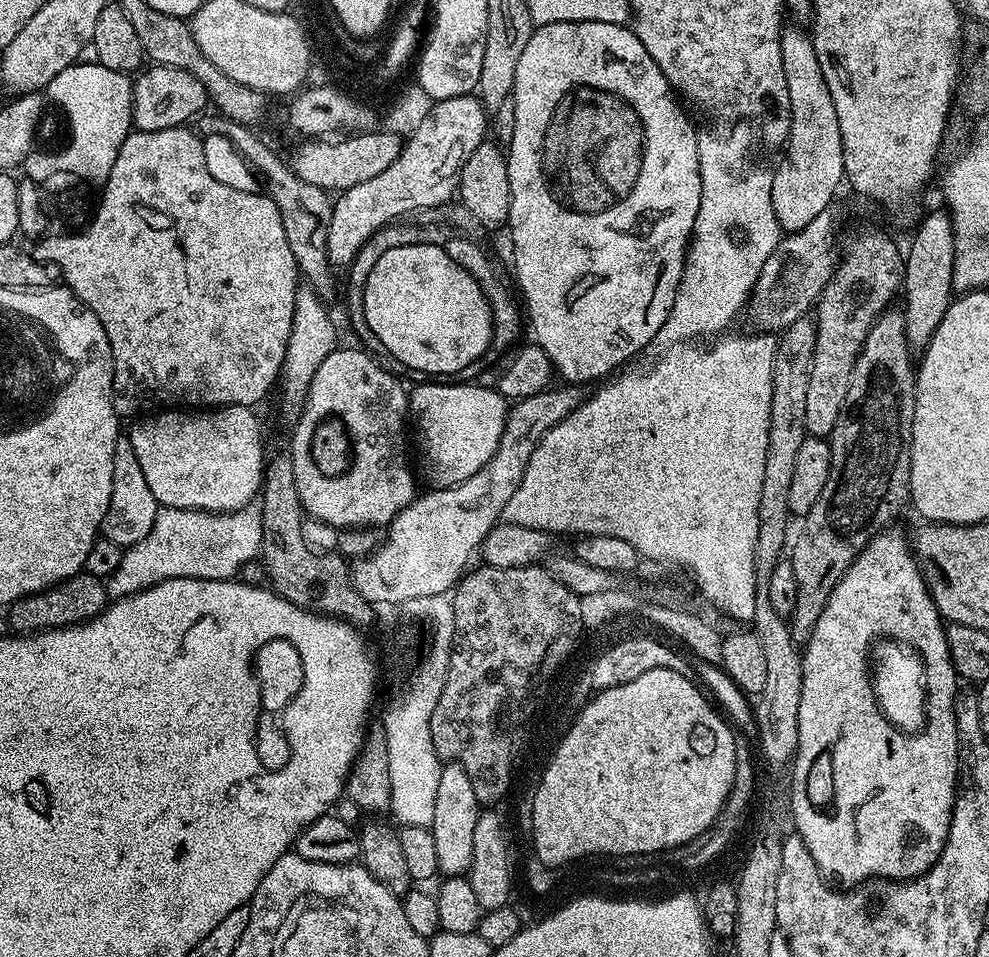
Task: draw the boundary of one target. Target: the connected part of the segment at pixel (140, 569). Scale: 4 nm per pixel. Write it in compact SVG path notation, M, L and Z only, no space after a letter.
M253 502L236 512L199 512L193 508L161 507L154 518L154 526L142 542L124 549L118 570L107 577L109 597L132 596L136 592L170 578L202 578L230 580L243 564L254 561L262 546L262 514L259 503Z

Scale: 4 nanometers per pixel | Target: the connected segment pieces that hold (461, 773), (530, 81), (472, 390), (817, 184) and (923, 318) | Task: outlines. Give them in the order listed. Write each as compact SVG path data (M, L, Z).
M448 762L441 767L438 778L438 794L434 797L434 818L430 825L434 834L434 847L438 853L439 871L445 877L464 876L474 858L474 825L482 811L482 805L470 786L470 776L462 766Z
M554 22L539 25L533 31L530 42L526 42L522 58L518 58L518 70L514 74L510 98L514 102L514 138L506 145L510 174L510 214L506 228L512 231L516 280L524 291L523 303L526 305L527 319L528 316L532 319L535 343L550 358L555 375L559 379L561 376L564 379L561 381L569 385L584 386L587 380L598 382L615 373L619 364L638 355L656 335L659 337L663 333L664 323L670 314L670 306L674 306L676 291L684 273L694 222L700 217L702 178L698 132L692 129L687 114L680 109L681 101L674 95L668 79L662 70L658 70L650 54L646 54L646 46L642 46L631 27L622 24Z
M424 382L416 389L411 389L408 406L411 419L416 419L416 432L420 435L420 448L428 452L428 461L424 464L424 476L433 489L453 488L455 484L466 482L498 450L498 442L502 438L504 419L508 416L509 405L496 390L482 390L476 382L470 384L448 384L452 382Z
M781 27L780 41L783 48L783 66L790 90L790 135L783 149L784 157L772 172L772 205L781 229L785 233L800 232L822 210L833 203L832 195L845 183L842 130L838 126L838 110L830 98L830 86L822 78L818 54L814 54L812 37L803 27Z
M939 211L932 212L929 216L927 213L920 223L915 225L914 231L911 233L911 235L913 234L912 245L906 248L906 255L904 256L904 283L902 285L904 305L902 305L902 311L906 322L908 346L913 350L923 350L930 342L930 338L934 338L934 330L938 330L938 322L942 322L942 314L946 314L946 310L952 305L954 299L952 270L956 252L953 250L951 217L945 211Z

